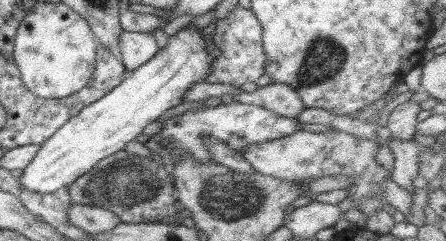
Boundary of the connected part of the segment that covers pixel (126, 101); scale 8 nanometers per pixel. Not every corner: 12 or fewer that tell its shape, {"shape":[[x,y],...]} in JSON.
{"shape":[[181,28],[17,177],[55,193],[184,102],[214,60]]}

